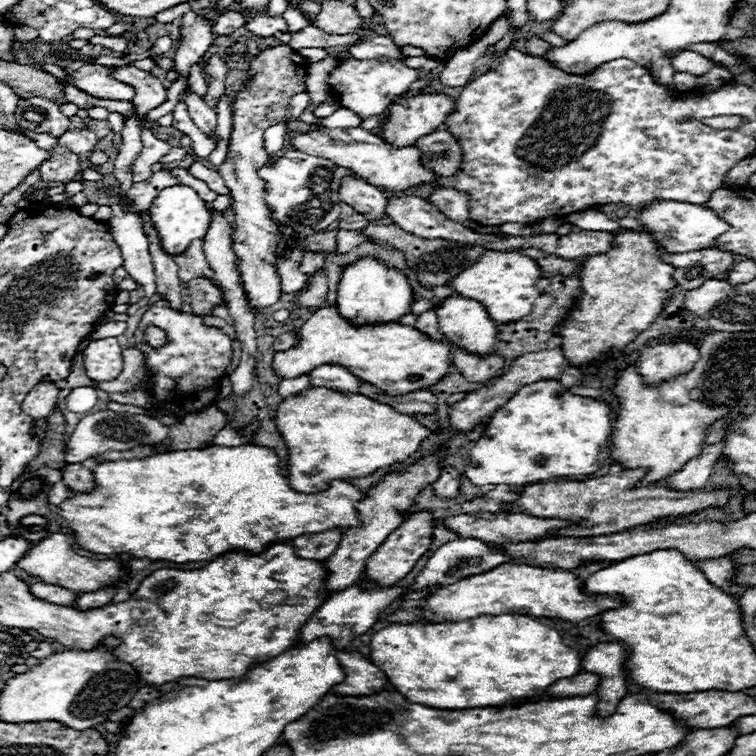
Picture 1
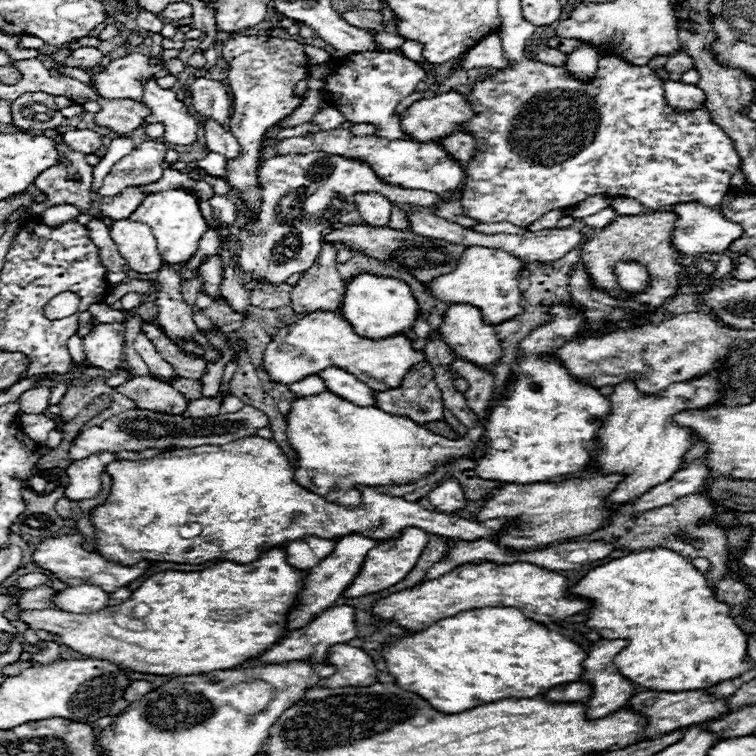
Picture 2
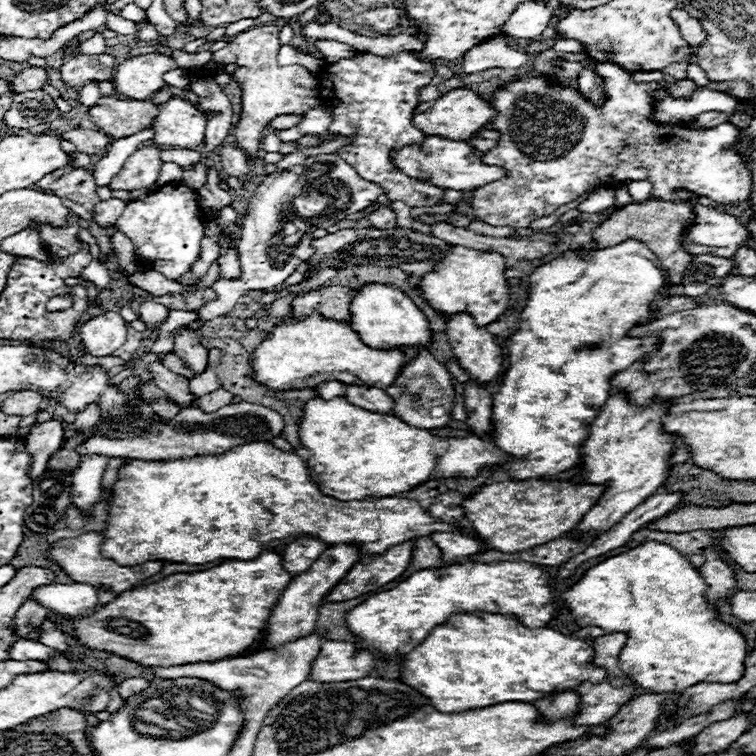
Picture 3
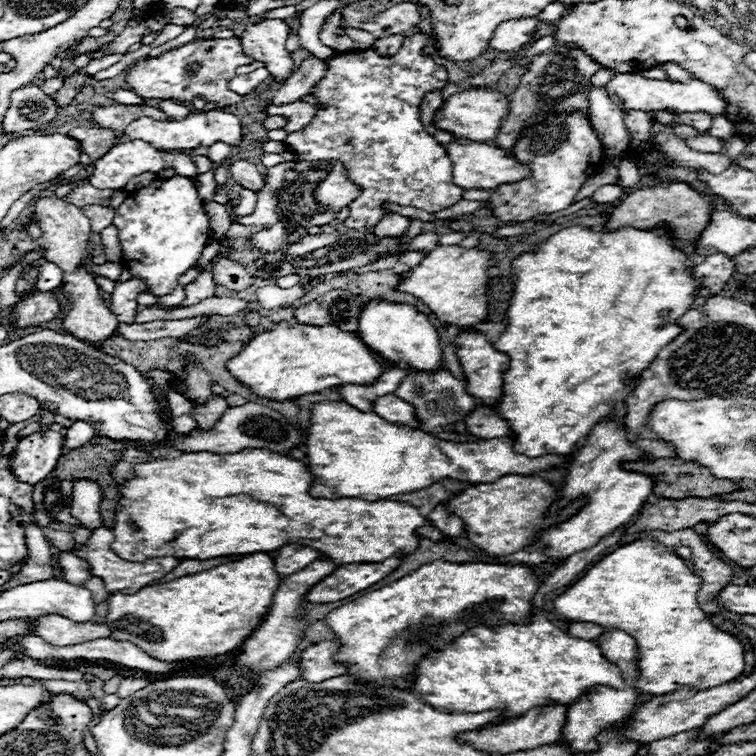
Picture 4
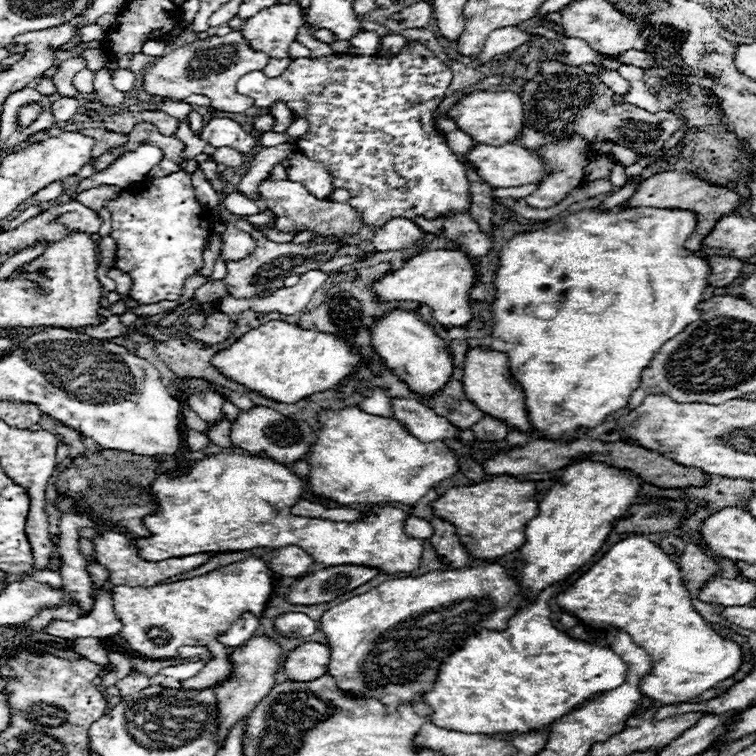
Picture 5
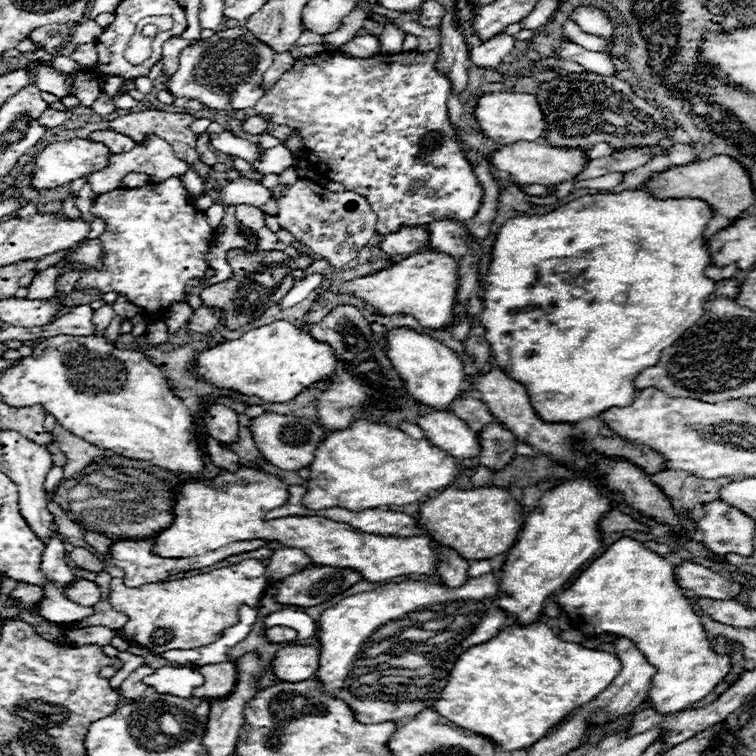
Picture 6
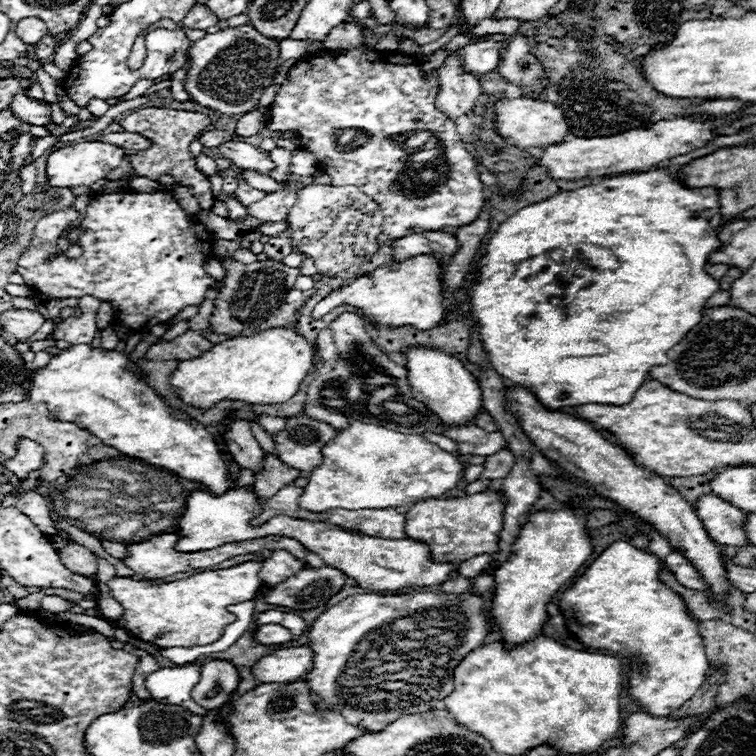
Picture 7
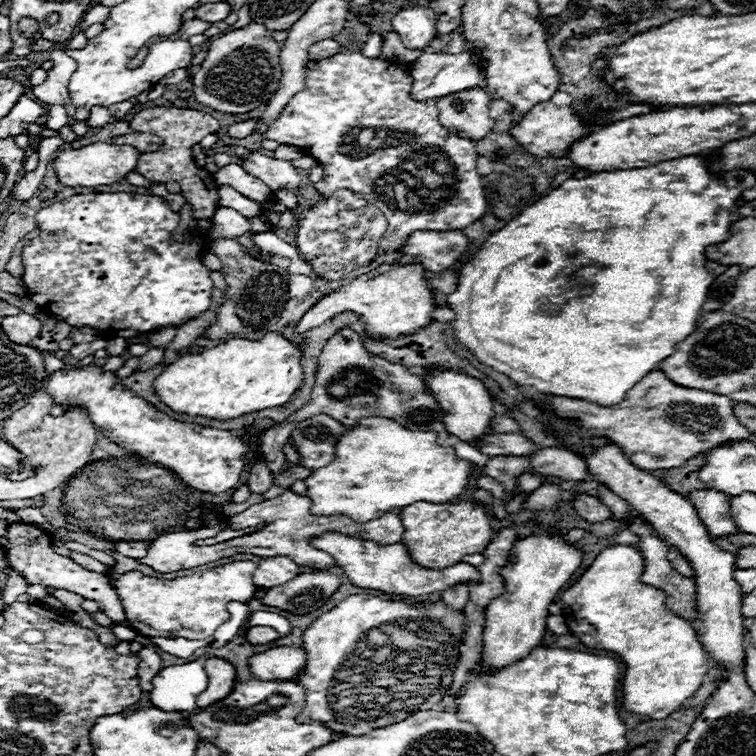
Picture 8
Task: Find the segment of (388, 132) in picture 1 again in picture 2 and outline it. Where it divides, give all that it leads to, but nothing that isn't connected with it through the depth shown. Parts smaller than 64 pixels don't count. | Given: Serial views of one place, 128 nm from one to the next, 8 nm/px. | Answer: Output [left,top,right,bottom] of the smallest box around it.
[402,92,474,142]

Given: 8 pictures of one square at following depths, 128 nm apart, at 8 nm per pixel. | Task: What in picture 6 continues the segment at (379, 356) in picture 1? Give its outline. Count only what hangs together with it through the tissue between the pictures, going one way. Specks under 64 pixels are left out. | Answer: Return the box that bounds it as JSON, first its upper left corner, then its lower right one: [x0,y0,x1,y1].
[194,320,336,402]

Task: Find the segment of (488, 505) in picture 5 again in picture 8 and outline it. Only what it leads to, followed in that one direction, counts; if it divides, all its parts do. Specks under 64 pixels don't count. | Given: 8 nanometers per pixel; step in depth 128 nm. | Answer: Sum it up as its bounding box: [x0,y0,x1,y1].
[400,502,494,570]

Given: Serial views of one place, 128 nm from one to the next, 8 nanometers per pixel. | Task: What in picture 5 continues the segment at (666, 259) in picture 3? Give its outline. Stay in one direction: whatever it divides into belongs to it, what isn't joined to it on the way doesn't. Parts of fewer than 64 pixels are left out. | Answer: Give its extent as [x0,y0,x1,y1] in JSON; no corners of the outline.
[624,170,742,250]

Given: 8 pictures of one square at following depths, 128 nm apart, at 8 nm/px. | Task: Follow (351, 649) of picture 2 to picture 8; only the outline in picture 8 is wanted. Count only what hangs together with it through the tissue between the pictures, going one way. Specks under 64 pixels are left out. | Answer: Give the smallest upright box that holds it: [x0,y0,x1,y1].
[248,646,306,680]

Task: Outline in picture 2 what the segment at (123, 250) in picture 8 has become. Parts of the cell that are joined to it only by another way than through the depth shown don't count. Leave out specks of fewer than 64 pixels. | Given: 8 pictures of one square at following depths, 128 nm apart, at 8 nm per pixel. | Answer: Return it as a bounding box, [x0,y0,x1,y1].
[128,188,208,264]

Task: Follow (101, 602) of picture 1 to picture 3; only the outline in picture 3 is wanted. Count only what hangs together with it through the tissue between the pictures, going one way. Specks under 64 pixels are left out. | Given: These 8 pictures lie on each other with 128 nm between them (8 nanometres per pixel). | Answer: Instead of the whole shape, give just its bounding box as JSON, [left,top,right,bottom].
[30,582,98,618]

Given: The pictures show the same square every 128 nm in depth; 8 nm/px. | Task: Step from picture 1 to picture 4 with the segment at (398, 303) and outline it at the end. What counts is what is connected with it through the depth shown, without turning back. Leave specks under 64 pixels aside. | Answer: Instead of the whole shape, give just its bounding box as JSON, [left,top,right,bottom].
[358,300,442,372]

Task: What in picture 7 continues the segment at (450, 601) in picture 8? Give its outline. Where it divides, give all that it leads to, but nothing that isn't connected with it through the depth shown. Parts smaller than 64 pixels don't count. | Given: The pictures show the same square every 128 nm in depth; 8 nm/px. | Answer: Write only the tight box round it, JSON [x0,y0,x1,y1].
[442,572,470,594]

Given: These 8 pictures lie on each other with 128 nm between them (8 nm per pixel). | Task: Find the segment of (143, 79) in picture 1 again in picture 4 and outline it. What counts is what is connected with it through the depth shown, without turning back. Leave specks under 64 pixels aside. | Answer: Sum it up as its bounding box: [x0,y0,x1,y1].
[118,110,242,150]

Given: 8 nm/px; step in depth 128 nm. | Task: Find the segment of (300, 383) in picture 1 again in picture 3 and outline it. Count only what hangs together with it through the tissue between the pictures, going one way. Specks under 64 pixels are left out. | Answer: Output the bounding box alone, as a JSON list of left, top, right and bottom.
[314,382,346,400]

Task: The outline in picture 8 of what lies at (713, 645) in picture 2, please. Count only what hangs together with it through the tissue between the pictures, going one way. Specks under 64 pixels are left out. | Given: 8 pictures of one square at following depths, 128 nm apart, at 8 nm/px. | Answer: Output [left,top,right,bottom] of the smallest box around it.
[562,546,710,720]

